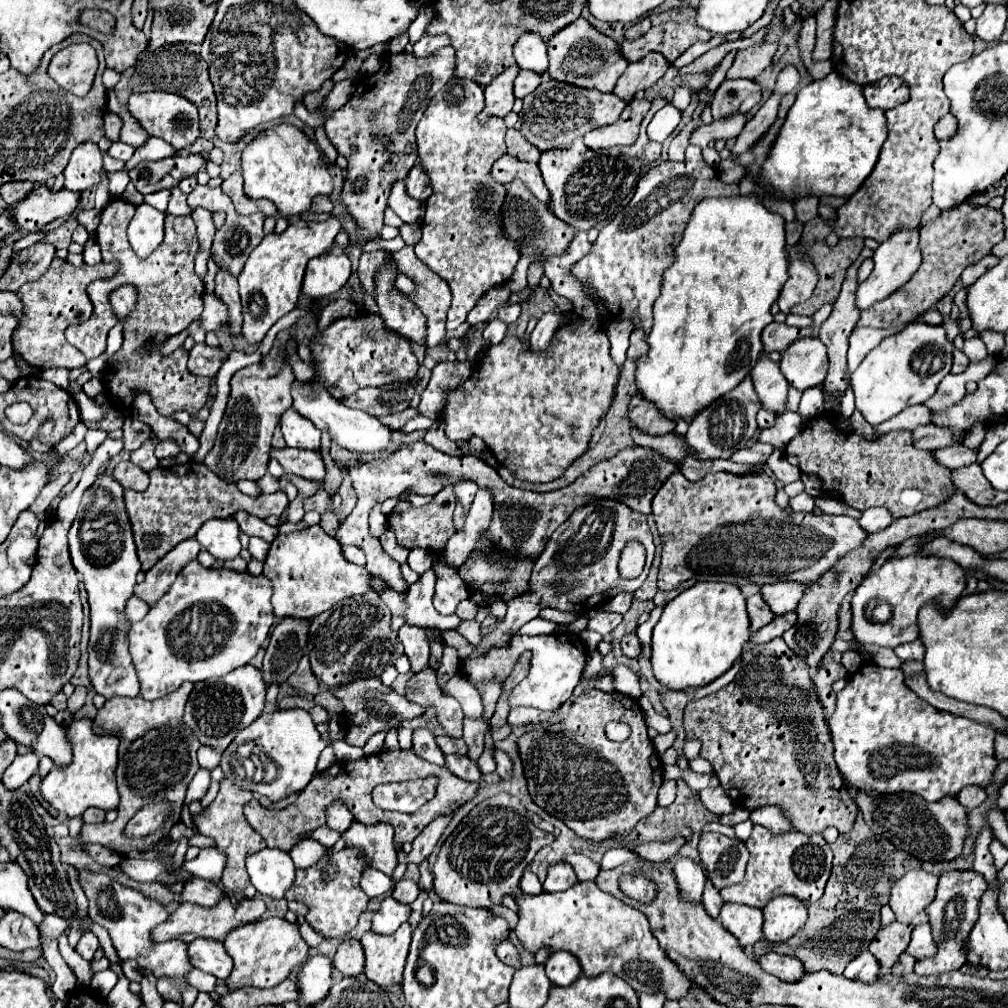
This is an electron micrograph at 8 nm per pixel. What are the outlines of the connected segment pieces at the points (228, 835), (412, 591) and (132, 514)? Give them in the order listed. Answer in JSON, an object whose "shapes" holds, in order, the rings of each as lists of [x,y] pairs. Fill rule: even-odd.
{"shapes":[[[[224,779],[220,783],[220,791],[218,791],[216,799],[212,801],[212,805],[196,819],[198,831],[206,837],[212,837],[216,841],[218,849],[224,851],[226,855],[230,855],[230,867],[224,867],[224,871],[222,871],[222,887],[226,891],[234,891],[234,889],[242,891],[246,895],[246,899],[252,899],[256,895],[256,887],[250,883],[250,877],[246,873],[246,857],[252,853],[258,853],[266,847],[264,839],[256,831],[252,831],[252,827],[248,827],[248,821],[244,821],[242,807],[250,799],[252,799],[250,791],[244,791],[236,785],[232,785],[232,781]]],[[[426,571],[420,577],[418,583],[414,583],[414,585],[408,587],[406,593],[398,593],[392,587],[388,587],[388,589],[382,591],[380,597],[390,607],[392,613],[404,615],[404,619],[410,625],[418,625],[418,627],[438,627],[440,631],[454,629],[460,623],[458,615],[442,617],[432,607],[434,583],[436,583],[436,577],[432,575],[432,571]]],[[[184,463],[174,465],[168,469],[156,467],[150,471],[150,487],[142,493],[138,491],[124,491],[126,513],[132,523],[136,553],[142,563],[142,571],[146,573],[162,559],[170,549],[174,549],[180,541],[186,541],[196,535],[196,531],[208,519],[230,519],[238,511],[246,511],[254,517],[266,519],[270,515],[278,515],[288,507],[288,497],[282,491],[272,495],[258,495],[248,497],[238,491],[234,483],[224,483],[218,479],[208,467],[202,463]]]]}

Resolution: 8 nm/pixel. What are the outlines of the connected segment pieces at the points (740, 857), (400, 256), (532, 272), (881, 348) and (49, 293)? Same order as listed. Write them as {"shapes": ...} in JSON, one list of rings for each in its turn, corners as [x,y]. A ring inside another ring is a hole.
{"shapes":[[[[702,833],[698,853],[700,863],[708,871],[708,879],[718,891],[738,883],[744,877],[748,849],[736,837],[724,837],[720,833]]],[[[406,245],[390,255],[398,273],[404,273],[416,285],[416,291],[408,295],[408,299],[416,303],[428,319],[428,347],[440,345],[446,335],[446,311],[452,301],[448,285],[438,275],[432,275],[432,270],[415,255],[413,246]]],[[[538,261],[538,263],[529,266],[527,275],[528,285],[532,289],[536,289],[538,283],[540,283],[540,277],[542,277],[542,261]]],[[[912,323],[904,331],[882,339],[852,373],[850,387],[856,397],[856,409],[870,425],[880,425],[904,411],[904,403],[906,407],[924,403],[936,393],[940,381],[950,373],[952,349],[954,345],[946,341],[942,325],[932,327],[926,323]]],[[[54,259],[48,267],[48,271],[32,283],[26,283],[20,287],[18,295],[24,303],[24,319],[18,331],[14,333],[14,347],[18,349],[20,357],[38,369],[50,369],[50,367],[84,367],[86,357],[80,349],[70,345],[64,337],[64,331],[74,323],[84,323],[92,315],[92,303],[88,301],[86,287],[88,283],[96,279],[112,279],[118,271],[118,263],[98,263],[94,267],[82,265],[74,267],[64,259]]]]}

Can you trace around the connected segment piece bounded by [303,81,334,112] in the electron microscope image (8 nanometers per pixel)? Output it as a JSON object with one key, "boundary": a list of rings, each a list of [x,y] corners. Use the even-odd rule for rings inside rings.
{"boundary":[[[328,81],[328,83],[324,83],[324,87],[320,89],[320,91],[307,93],[304,96],[304,104],[308,111],[313,112],[316,108],[318,108],[323,102],[324,97],[332,91],[332,87],[334,87],[334,83],[332,81]]]}

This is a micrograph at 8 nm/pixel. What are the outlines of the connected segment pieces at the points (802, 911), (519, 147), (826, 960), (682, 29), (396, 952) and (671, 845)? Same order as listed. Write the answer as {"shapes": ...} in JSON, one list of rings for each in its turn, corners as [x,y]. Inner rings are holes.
{"shapes":[[[[774,897],[762,909],[764,925],[762,933],[766,941],[778,943],[788,941],[808,919],[806,903],[800,903],[794,897]]],[[[508,129],[506,133],[506,147],[508,153],[518,157],[518,159],[540,159],[540,151],[528,143],[518,129]]],[[[868,905],[864,909],[844,913],[830,927],[820,929],[820,933],[816,933],[810,941],[806,941],[802,947],[798,947],[796,957],[804,963],[806,971],[828,969],[830,973],[840,975],[844,971],[846,963],[850,963],[854,957],[858,957],[862,951],[868,949],[868,943],[876,935],[878,929],[880,929],[880,905]]],[[[668,21],[666,25],[652,27],[640,39],[634,39],[634,41],[624,39],[620,43],[620,49],[624,51],[624,57],[630,63],[642,59],[644,55],[648,55],[652,51],[664,55],[672,63],[674,59],[678,59],[696,41],[710,41],[710,39],[712,39],[712,35],[708,31],[696,27],[696,25]]],[[[402,923],[398,931],[394,931],[388,937],[368,931],[360,941],[366,953],[364,975],[382,989],[402,983],[402,971],[408,957],[410,935],[412,935],[410,923]]],[[[677,837],[670,842],[644,843],[632,848],[631,851],[649,861],[659,862],[669,859],[671,854],[676,854],[682,845],[684,845],[684,839]]]]}

